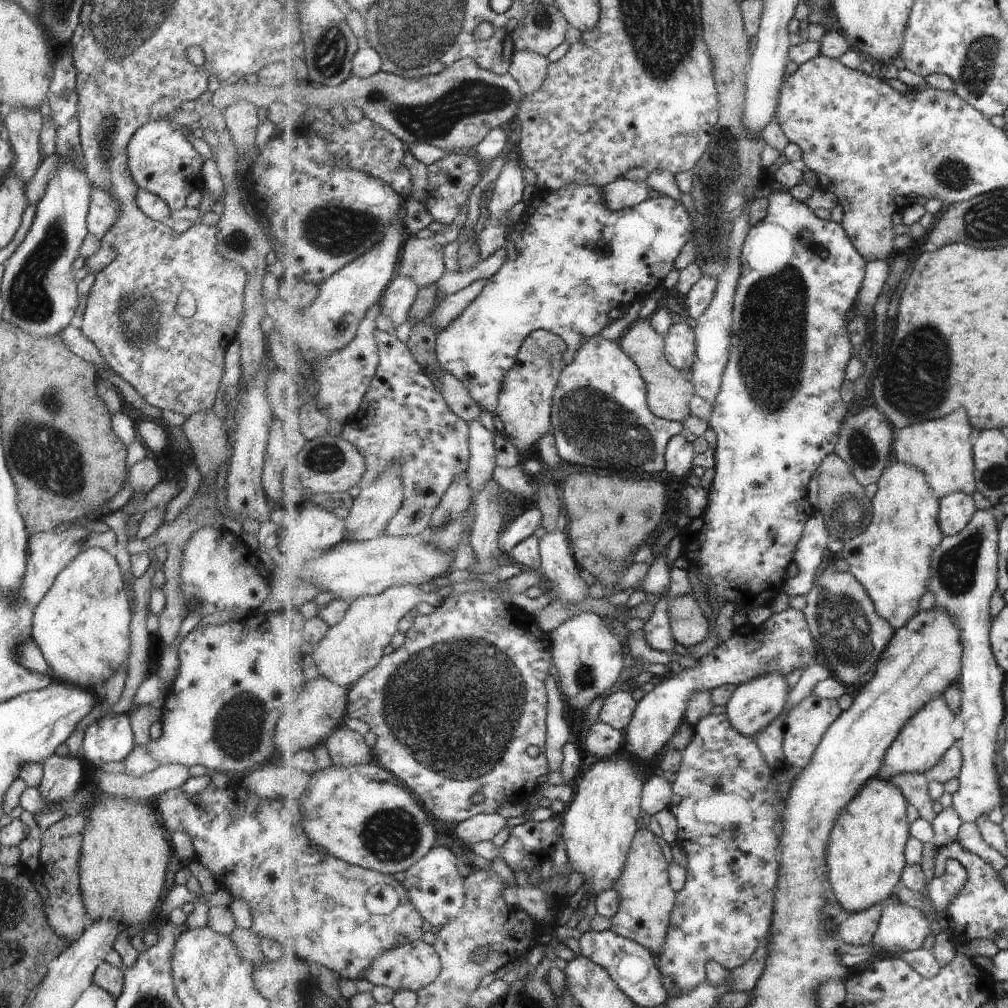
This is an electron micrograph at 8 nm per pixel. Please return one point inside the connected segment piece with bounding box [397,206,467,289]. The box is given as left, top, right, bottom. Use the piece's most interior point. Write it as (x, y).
(422, 259)

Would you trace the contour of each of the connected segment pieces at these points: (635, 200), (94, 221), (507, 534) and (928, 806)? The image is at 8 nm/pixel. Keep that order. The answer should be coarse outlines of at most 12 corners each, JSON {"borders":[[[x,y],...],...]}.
{"borders":[[[621,177],[602,188],[608,209],[633,208],[649,186]],[[90,192],[86,231],[100,239],[117,216],[118,202]],[[533,507],[507,521],[500,547],[509,554],[542,526],[543,513]],[[901,773],[891,782],[906,796],[919,816],[932,824],[928,778]]]}

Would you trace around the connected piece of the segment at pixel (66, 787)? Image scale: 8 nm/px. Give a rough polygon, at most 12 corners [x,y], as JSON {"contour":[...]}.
{"contour":[[55,753],[36,786],[46,803],[78,790],[81,759]]}

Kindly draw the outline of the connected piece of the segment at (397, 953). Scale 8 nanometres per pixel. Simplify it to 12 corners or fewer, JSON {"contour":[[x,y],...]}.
{"contour":[[419,939],[385,951],[364,978],[396,991],[435,982],[442,960]]}

